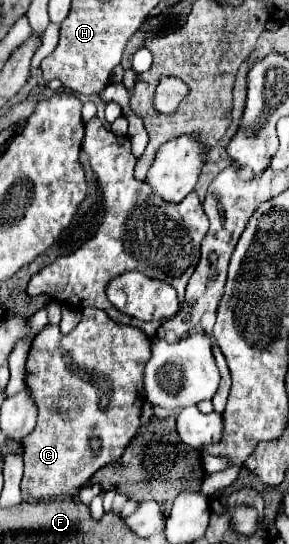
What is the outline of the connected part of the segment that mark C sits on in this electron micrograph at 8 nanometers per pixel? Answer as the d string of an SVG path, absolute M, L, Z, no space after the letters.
M83 308L81 322L71 334L61 334L59 326L47 324L33 340L25 384L37 406L37 426L23 438L25 450L25 476L23 476L23 494L37 498L47 498L53 494L75 492L103 466L113 464L121 458L125 446L131 442L139 428L141 406L145 404L143 390L143 370L151 358L153 338L145 332L115 324L99 308Z

